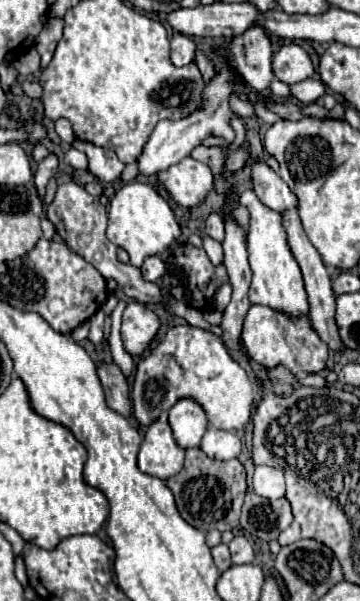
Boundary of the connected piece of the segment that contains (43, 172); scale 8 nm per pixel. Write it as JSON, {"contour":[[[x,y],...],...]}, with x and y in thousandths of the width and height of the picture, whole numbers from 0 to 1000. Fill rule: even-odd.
{"contour":[[[142,253],[131,263],[119,263],[119,266],[108,270],[103,286],[97,286],[97,309],[103,309],[103,316],[108,316],[114,326],[125,323],[125,306],[136,303],[136,296],[153,293],[158,273],[164,273],[164,266],[158,266],[158,260],[153,260],[147,253]]]}

